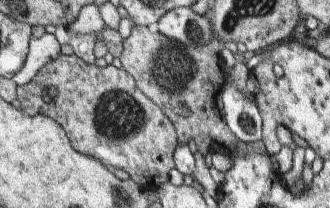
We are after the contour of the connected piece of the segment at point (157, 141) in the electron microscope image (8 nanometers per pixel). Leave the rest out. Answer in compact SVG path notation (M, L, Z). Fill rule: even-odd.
M60 55L48 62L37 72L31 82L16 88L17 100L21 110L29 116L45 115L58 121L70 136L70 143L84 155L94 157L107 168L125 170L136 183L149 190L155 190L160 184L169 181L169 172L173 170L173 152L177 146L177 134L169 116L163 114L162 108L150 99L131 73L113 65L105 67L87 64L77 55ZM49 87L56 90L52 101L44 99L44 93Z

